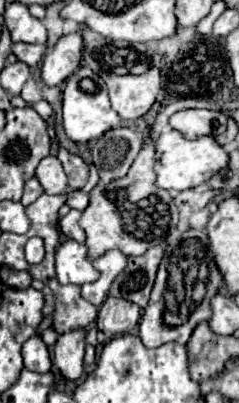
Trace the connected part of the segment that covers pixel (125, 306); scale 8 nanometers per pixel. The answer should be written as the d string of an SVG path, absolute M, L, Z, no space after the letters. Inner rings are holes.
M108 296L98 308L98 342L104 344L114 336L128 334L140 320L140 308L124 298Z

